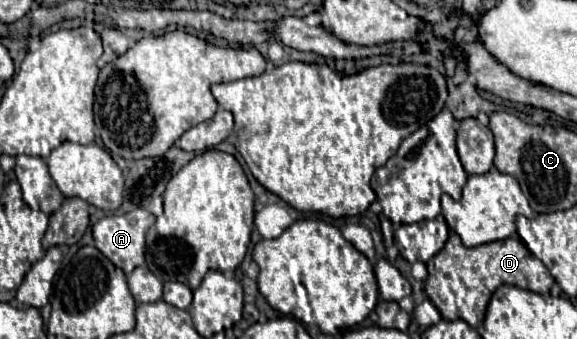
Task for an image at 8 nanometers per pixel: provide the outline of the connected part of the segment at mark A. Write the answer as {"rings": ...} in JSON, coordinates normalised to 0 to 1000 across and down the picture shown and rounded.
{"rings":[[[246,611],[215,634],[187,634],[159,670],[163,717],[222,811],[232,788],[250,782],[250,693],[267,652],[270,640]]]}

